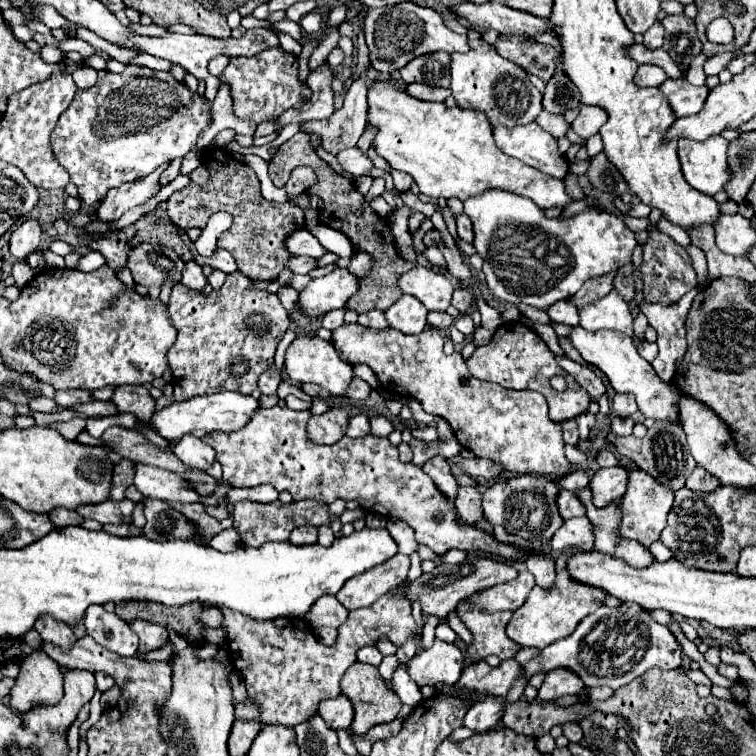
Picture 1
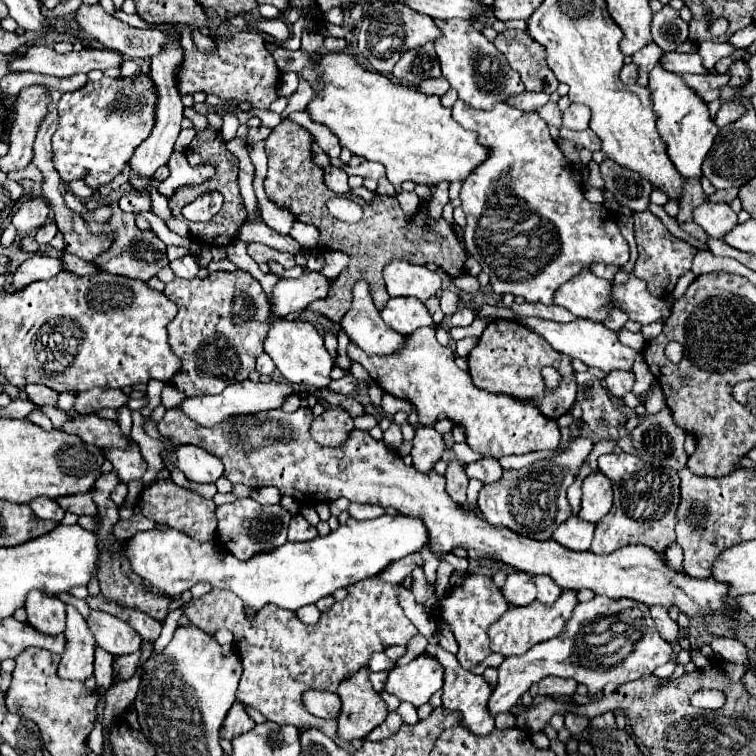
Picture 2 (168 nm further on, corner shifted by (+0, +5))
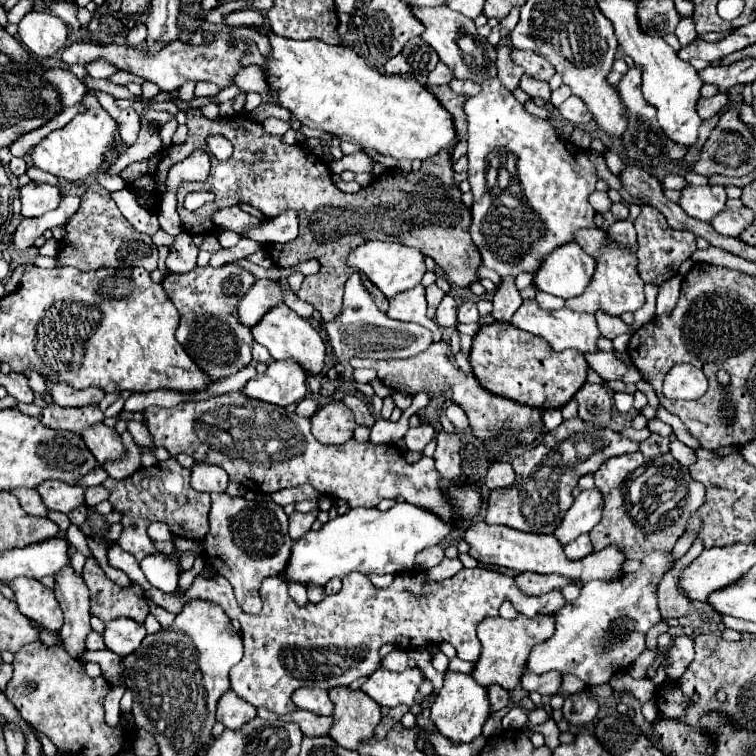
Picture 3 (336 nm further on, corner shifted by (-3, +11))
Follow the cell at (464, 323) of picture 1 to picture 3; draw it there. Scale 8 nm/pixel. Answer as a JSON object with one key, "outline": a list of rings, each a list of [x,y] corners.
{"outline":[[[464,301],[458,309],[458,323],[478,323],[482,319],[482,315],[476,309],[474,301]]]}

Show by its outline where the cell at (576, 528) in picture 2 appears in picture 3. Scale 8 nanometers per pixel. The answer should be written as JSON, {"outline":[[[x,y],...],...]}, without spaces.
{"outline":[[[582,535],[578,539],[574,539],[572,543],[568,543],[564,547],[564,553],[570,557],[570,559],[582,559],[586,555],[592,553],[592,543],[590,543],[590,535]]]}

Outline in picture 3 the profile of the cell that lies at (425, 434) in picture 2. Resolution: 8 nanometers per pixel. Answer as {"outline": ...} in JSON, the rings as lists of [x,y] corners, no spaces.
{"outline":[[[420,425],[420,427],[414,427],[414,429],[410,427],[408,433],[404,435],[404,441],[406,441],[406,447],[408,447],[410,451],[422,453],[424,447],[426,447],[434,437],[436,437],[436,433],[434,433],[434,427],[432,427],[432,425]]]}

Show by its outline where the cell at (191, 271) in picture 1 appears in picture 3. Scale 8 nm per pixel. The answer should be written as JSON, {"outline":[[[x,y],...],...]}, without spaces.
{"outline":[[[184,233],[174,241],[174,245],[170,245],[170,255],[166,259],[166,265],[172,273],[188,273],[190,269],[196,267],[196,257],[198,257],[198,247]]]}

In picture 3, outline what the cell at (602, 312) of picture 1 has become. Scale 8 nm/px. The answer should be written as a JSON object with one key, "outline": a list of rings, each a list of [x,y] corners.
{"outline":[[[572,241],[544,259],[540,273],[536,275],[536,283],[540,291],[562,299],[572,299],[584,293],[592,281],[594,271],[596,261]]]}

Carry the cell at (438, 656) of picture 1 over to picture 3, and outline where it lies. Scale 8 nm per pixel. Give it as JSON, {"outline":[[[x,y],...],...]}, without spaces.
{"outline":[[[410,667],[402,673],[392,673],[376,669],[368,681],[362,685],[362,691],[368,693],[382,707],[406,705],[412,707],[418,695],[420,685],[426,681],[426,675],[418,667]]]}

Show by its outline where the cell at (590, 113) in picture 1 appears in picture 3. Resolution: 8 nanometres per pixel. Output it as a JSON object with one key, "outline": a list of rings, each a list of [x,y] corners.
{"outline":[[[576,95],[568,97],[560,107],[558,107],[562,119],[574,123],[574,125],[586,125],[592,121],[592,115],[588,113],[588,107],[584,105],[584,101]]]}

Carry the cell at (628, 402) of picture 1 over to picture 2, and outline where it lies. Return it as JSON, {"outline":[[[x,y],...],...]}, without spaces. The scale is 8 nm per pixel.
{"outline":[[[611,371],[605,377],[605,387],[615,397],[623,397],[629,391],[629,385],[627,383],[633,383],[633,381],[635,381],[633,371]]]}

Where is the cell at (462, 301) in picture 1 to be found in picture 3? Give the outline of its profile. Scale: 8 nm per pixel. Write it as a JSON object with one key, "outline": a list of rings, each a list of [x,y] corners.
{"outline":[[[446,295],[442,299],[442,303],[438,305],[438,311],[436,311],[436,321],[438,325],[442,327],[452,327],[456,323],[456,311],[458,311],[458,303],[452,295]]]}

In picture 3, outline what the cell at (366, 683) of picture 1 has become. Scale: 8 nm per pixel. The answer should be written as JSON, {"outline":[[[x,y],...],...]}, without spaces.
{"outline":[[[332,687],[330,699],[334,701],[334,725],[328,735],[338,745],[356,749],[362,739],[374,735],[374,729],[382,719],[382,707],[372,701],[372,697],[362,689]]]}

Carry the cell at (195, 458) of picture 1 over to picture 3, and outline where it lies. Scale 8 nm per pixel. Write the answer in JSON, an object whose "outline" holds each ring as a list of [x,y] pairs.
{"outline":[[[196,461],[192,467],[192,477],[190,485],[196,491],[208,491],[208,493],[222,493],[228,485],[228,475],[222,467],[214,463],[204,463]]]}

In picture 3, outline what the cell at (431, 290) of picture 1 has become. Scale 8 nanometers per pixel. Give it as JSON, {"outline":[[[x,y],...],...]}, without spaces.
{"outline":[[[366,241],[364,245],[360,245],[358,249],[354,249],[348,257],[348,265],[356,267],[360,273],[364,273],[366,277],[370,277],[370,281],[386,295],[392,297],[400,291],[412,289],[416,285],[420,285],[424,273],[426,273],[426,265],[424,265],[424,255],[418,253],[412,247],[400,245],[400,243],[388,243],[388,241]]]}

